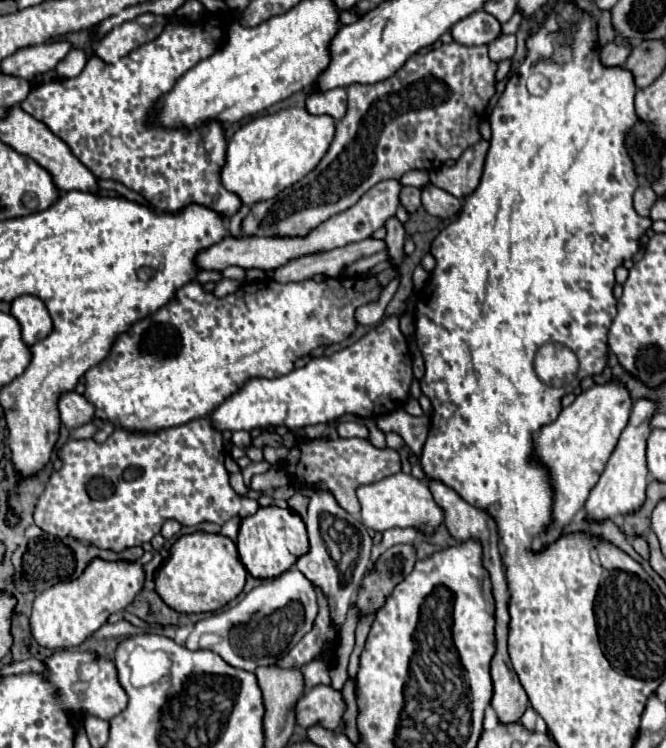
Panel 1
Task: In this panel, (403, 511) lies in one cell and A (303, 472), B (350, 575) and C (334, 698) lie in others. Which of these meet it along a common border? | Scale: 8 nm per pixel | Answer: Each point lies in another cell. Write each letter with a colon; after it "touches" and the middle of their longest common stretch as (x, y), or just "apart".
A: touches (368, 484)
B: touches (362, 523)
C: apart

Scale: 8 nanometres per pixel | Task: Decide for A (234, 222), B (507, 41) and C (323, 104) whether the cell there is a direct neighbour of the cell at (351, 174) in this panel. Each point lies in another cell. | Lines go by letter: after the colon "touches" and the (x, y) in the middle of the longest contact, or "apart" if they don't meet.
A: touches (242, 221)
B: touches (488, 56)
C: touches (346, 105)

